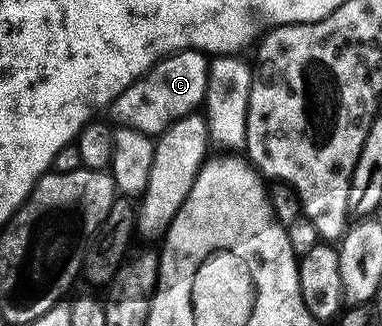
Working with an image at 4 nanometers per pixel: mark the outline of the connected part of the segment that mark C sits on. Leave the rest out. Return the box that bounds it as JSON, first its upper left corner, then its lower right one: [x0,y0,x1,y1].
[111,51,210,137]

